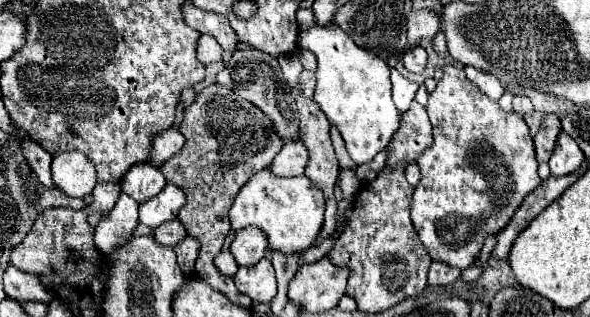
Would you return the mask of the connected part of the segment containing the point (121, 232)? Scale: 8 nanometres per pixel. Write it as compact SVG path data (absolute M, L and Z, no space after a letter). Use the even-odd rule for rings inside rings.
M121 192L115 208L109 214L103 214L101 222L95 228L95 246L103 252L109 254L119 244L126 244L134 235L135 226L139 222L137 218L139 204Z

